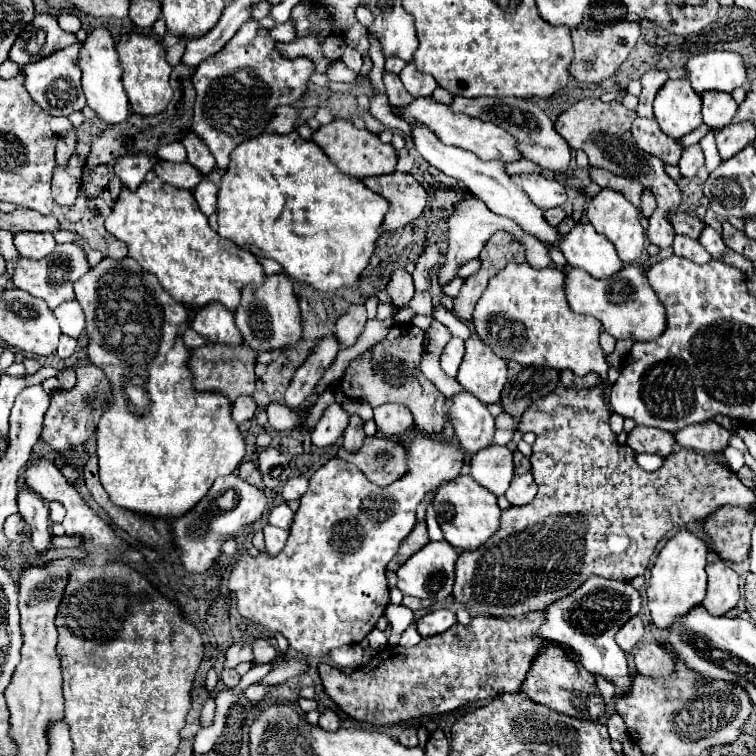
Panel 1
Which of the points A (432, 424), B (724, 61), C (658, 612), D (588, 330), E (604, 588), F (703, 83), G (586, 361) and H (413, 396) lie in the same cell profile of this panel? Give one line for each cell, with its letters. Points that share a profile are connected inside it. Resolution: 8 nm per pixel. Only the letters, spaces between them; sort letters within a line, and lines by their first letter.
A H
B F
C
D G
E

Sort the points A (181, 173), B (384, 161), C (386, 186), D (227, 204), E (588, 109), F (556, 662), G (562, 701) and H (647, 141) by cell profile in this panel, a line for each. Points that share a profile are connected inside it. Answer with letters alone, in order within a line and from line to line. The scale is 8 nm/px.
A
B
C
D
E
F G
H

